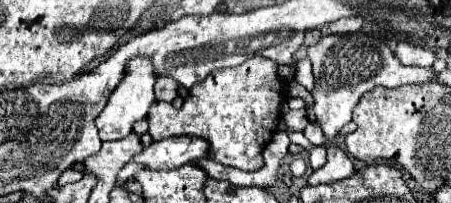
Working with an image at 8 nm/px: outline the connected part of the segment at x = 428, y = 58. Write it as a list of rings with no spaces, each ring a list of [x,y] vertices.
[[[401,41],[397,45],[395,57],[403,65],[415,65],[415,67],[429,67],[435,61],[435,53],[433,51],[427,51],[423,47],[417,47],[417,45],[411,45],[411,43],[405,43],[405,41]]]

